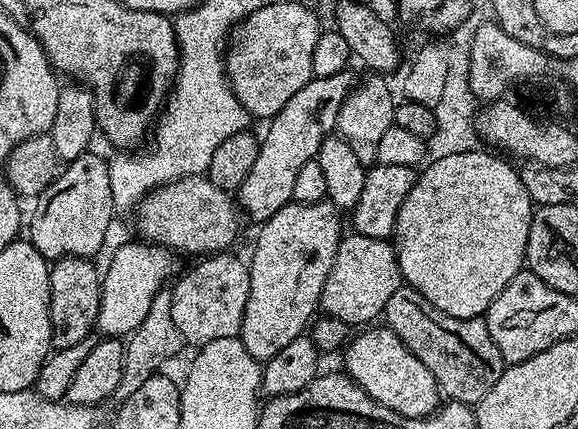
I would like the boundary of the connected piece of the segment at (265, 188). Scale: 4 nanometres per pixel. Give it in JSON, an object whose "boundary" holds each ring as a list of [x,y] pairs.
{"boundary":[[[347,70],[331,76],[314,76],[304,86],[300,86],[300,90],[296,90],[296,94],[292,94],[292,98],[288,98],[288,102],[284,102],[284,106],[275,116],[269,117],[267,124],[270,125],[266,128],[266,137],[264,135],[261,137],[256,163],[236,193],[237,203],[245,215],[247,212],[256,222],[263,222],[272,218],[285,204],[293,201],[292,185],[296,183],[300,166],[304,166],[304,162],[315,159],[320,146],[326,141],[326,137],[337,129],[340,106],[345,102],[350,89],[356,84],[352,72]]]}

